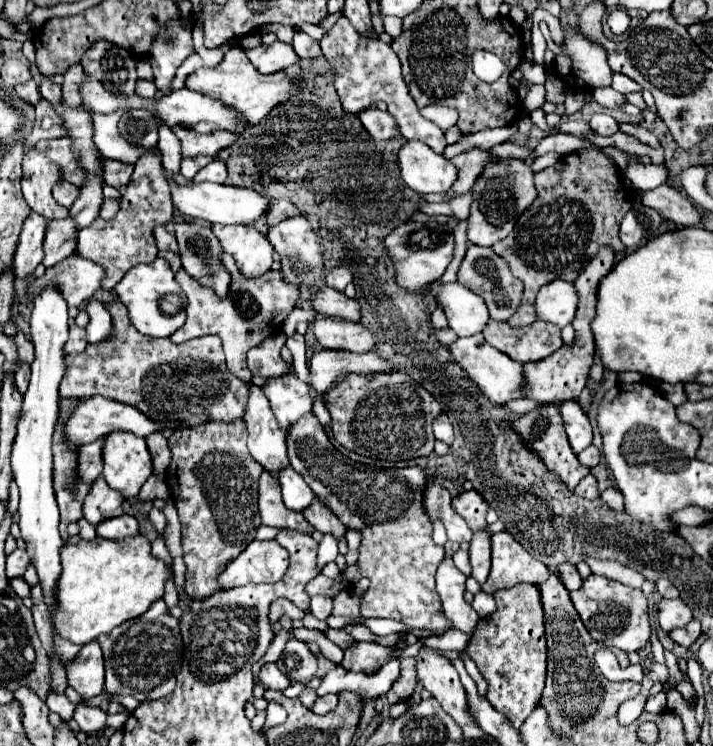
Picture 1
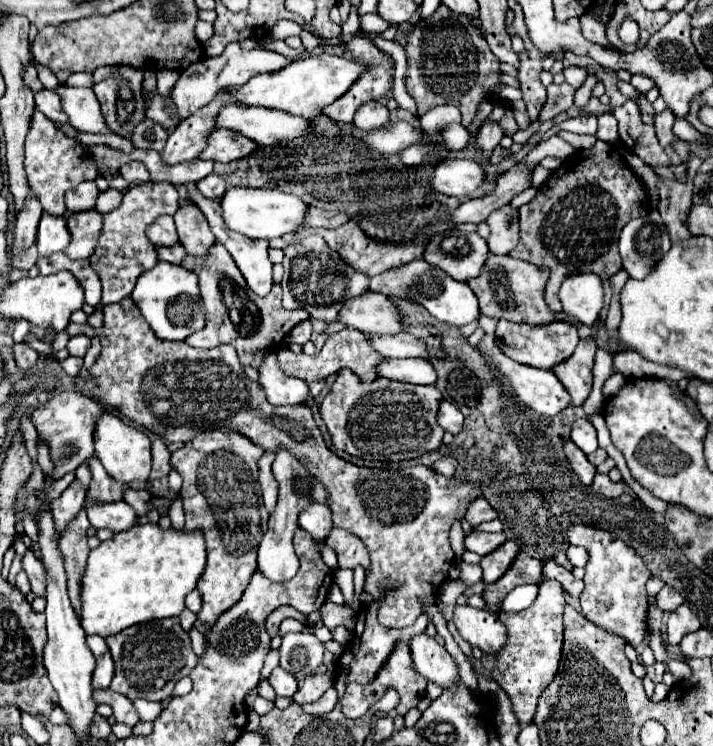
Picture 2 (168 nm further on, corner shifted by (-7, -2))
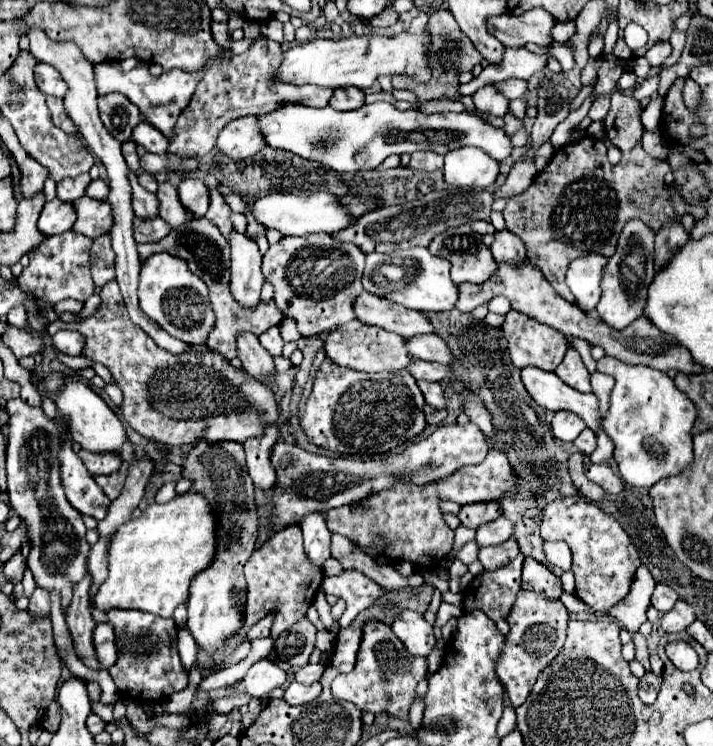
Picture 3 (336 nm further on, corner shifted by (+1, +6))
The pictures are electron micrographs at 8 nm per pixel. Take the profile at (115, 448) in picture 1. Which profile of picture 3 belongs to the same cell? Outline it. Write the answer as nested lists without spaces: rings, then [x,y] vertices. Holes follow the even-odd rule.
[[[67,381],[57,397],[55,397],[57,413],[69,425],[69,435],[75,443],[79,443],[85,451],[119,451],[127,441],[127,433],[119,421],[119,417],[105,405],[105,401],[83,381]]]

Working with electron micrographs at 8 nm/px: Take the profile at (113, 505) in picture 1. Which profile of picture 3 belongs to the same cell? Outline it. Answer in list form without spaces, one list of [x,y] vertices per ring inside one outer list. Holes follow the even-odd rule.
[[[77,451],[77,453],[91,475],[109,475],[117,471],[117,467],[121,465],[119,453],[89,453],[89,451]]]

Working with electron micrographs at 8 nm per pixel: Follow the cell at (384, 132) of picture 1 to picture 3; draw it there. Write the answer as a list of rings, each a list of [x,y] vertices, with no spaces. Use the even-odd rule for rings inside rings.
[[[337,87],[329,99],[329,105],[337,111],[351,111],[353,107],[365,105],[365,95],[357,87]]]

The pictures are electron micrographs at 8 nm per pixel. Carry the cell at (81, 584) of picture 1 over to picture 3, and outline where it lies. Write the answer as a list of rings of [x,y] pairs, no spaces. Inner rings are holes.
[[[183,493],[173,497],[169,503],[159,505],[151,503],[139,519],[131,519],[129,523],[121,525],[119,531],[111,539],[109,547],[109,577],[99,587],[93,605],[101,611],[109,609],[139,609],[159,617],[173,617],[177,605],[185,603],[189,597],[189,583],[191,579],[207,569],[215,561],[217,551],[217,521],[215,509],[201,493]]]

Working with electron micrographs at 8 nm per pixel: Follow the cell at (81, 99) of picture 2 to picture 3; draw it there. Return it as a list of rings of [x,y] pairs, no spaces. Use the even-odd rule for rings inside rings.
[[[37,63],[35,67],[35,81],[37,81],[37,87],[47,93],[47,95],[57,95],[57,97],[63,97],[67,87],[59,75],[59,71],[47,63]]]

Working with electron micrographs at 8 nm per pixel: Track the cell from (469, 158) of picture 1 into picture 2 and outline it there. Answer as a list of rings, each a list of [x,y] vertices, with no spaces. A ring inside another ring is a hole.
[[[485,123],[475,139],[477,153],[481,153],[485,159],[489,159],[493,149],[499,145],[501,137],[503,137],[503,129],[499,127],[499,123]]]

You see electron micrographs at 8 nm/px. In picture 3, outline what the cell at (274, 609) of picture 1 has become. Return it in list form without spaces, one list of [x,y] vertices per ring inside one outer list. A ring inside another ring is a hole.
[[[267,615],[263,619],[259,619],[247,633],[247,637],[253,641],[253,639],[259,639],[259,637],[269,637],[269,629],[271,629],[271,623],[273,623],[273,615]]]

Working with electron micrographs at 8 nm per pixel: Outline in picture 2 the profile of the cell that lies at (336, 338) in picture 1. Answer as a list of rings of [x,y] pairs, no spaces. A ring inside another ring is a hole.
[[[409,333],[369,335],[369,345],[383,357],[427,357],[427,349]]]

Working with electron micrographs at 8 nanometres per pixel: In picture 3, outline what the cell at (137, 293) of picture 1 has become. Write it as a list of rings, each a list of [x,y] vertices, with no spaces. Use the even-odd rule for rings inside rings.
[[[157,253],[141,265],[139,305],[143,313],[159,323],[169,335],[189,345],[207,347],[207,335],[215,325],[215,315],[209,303],[209,287],[201,277],[189,271],[183,259],[177,259],[169,253]]]

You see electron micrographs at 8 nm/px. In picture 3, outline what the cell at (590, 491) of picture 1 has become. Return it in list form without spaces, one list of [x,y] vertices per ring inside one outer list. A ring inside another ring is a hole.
[[[595,463],[585,465],[585,475],[587,475],[589,481],[601,485],[611,495],[621,495],[625,491],[625,483],[605,463],[601,463],[601,465],[595,465]]]

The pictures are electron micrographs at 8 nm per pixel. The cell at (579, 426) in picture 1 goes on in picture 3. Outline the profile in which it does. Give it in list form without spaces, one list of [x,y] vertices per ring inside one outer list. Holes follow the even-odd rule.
[[[557,411],[555,417],[551,419],[551,429],[553,429],[553,435],[557,439],[573,441],[585,429],[585,421],[581,421],[579,415],[575,415],[575,413]]]

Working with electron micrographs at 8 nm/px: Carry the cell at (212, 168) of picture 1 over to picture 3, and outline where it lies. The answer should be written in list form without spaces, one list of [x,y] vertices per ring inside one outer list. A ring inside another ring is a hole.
[[[183,179],[177,187],[181,205],[195,217],[205,217],[209,207],[209,191],[199,179]]]

